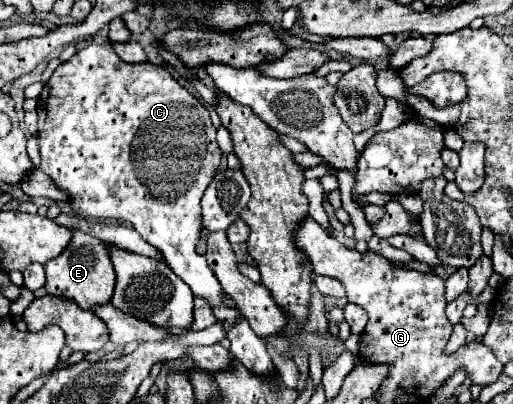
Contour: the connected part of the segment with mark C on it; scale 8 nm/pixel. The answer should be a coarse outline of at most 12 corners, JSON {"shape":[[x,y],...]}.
{"shape":[[110,42],[38,98],[40,170],[74,214],[132,224],[212,304],[264,342],[196,252],[222,162],[200,100]]}

